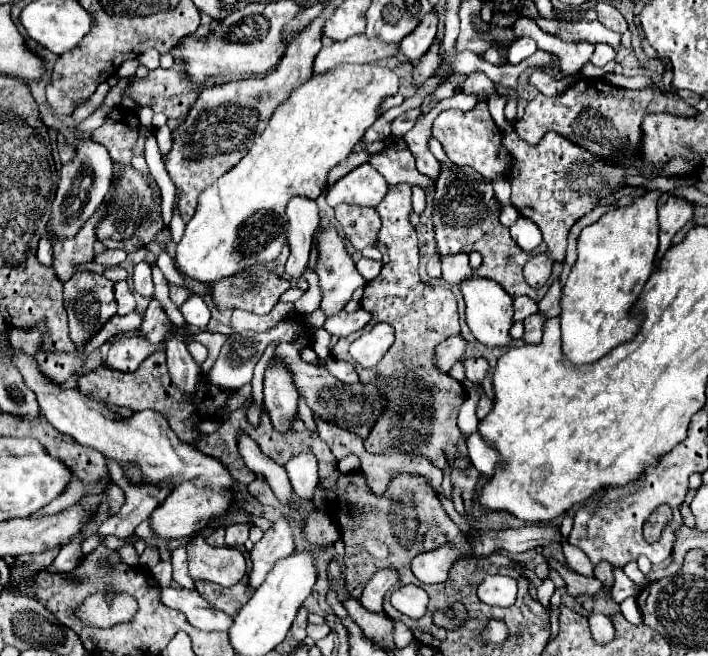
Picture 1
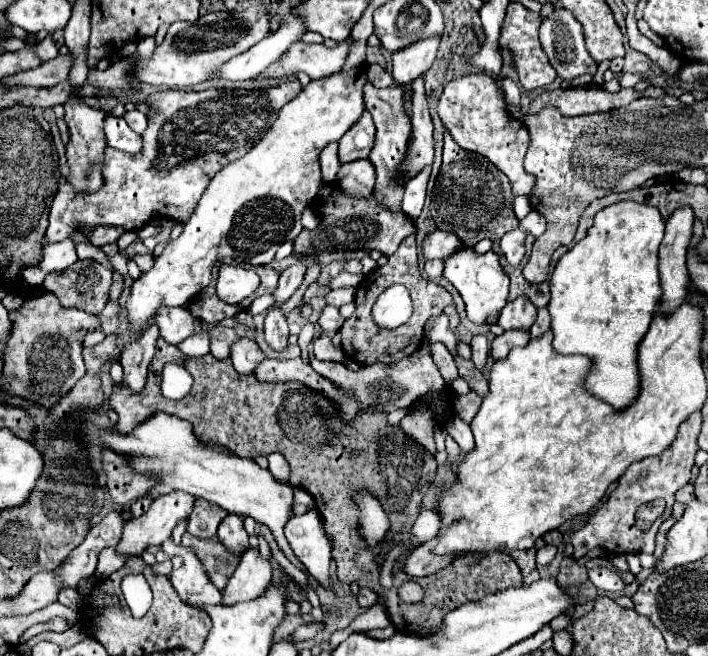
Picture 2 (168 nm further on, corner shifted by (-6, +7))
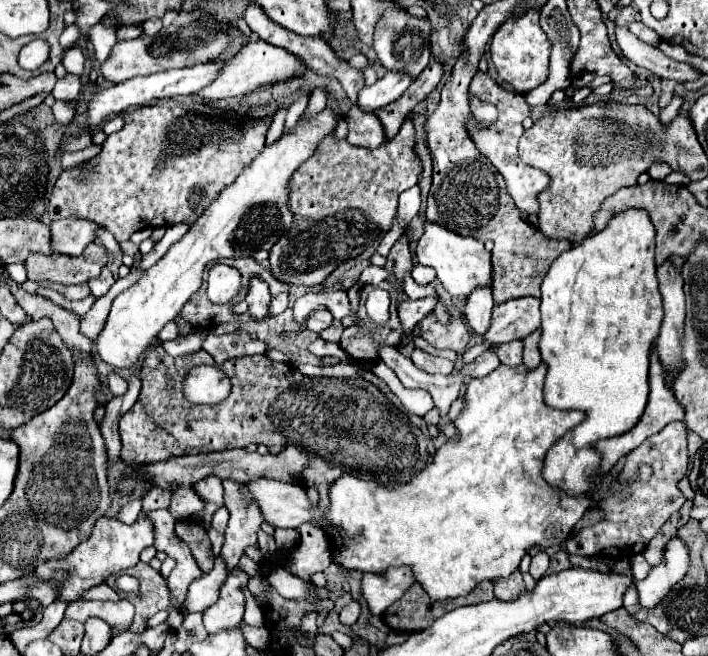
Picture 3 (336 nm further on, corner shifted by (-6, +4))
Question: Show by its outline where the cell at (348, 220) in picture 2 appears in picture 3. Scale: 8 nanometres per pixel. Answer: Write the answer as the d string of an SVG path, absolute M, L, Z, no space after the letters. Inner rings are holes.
M405 120L397 136L389 142L369 150L361 146L351 146L345 138L337 140L335 134L327 134L307 162L303 162L289 180L289 210L293 212L293 224L287 234L283 234L269 250L271 274L285 284L319 286L325 278L345 260L359 256L371 242L379 240L393 226L397 212L397 198L403 190L417 184L421 166L413 152L415 128L411 120Z

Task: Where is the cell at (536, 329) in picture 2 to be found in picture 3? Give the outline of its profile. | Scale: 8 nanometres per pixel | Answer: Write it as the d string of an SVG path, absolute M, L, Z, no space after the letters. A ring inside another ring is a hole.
M539 330L529 334L525 338L525 350L523 350L523 364L529 368L529 370L535 370L539 364L541 364L541 356L539 356L539 350L537 350L537 338L539 338Z

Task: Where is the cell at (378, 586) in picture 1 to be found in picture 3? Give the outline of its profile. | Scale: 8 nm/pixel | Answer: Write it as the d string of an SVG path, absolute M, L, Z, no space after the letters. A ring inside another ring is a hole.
M351 600L351 602L339 612L339 622L345 624L345 626L353 626L353 624L357 622L357 618L359 618L359 612L361 612L359 602Z

